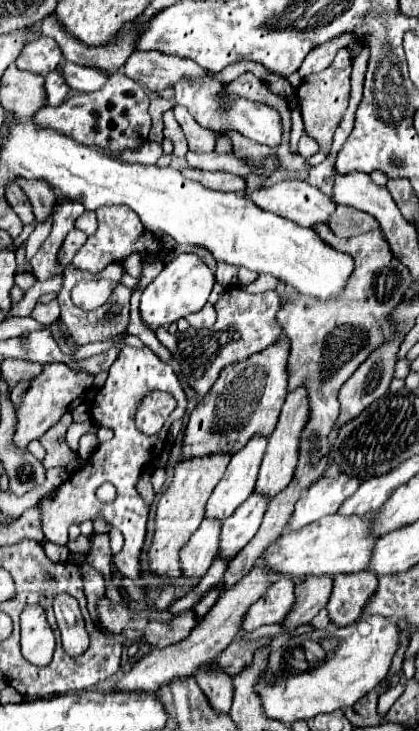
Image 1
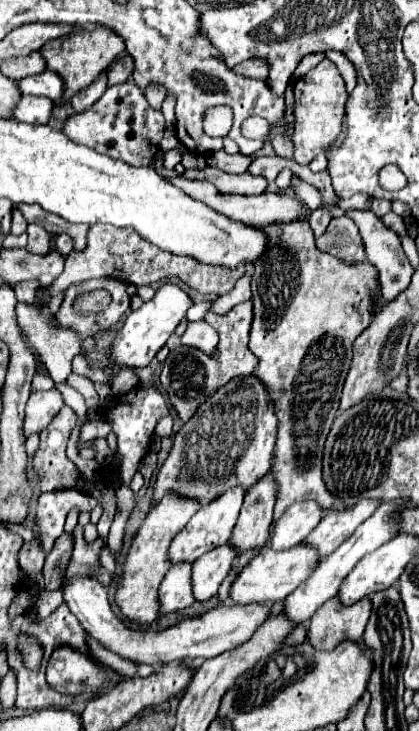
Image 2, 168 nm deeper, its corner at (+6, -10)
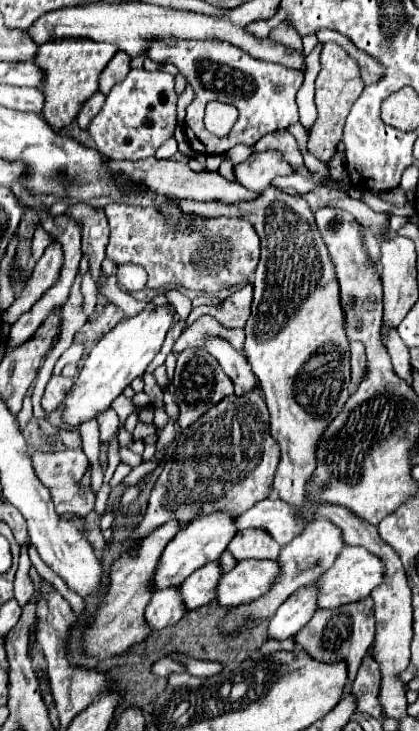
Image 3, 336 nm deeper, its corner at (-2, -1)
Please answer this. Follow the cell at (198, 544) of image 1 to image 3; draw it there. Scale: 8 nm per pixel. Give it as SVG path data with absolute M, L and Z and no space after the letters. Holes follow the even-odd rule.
M170 587L170 589L162 589L156 591L150 599L150 603L146 605L146 613L144 619L150 625L152 631L162 631L168 625L178 623L184 617L184 603L178 595L178 589Z

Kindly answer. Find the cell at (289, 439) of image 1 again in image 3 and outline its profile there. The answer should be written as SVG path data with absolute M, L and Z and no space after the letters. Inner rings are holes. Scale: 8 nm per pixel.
M248 529L246 533L238 533L230 545L230 553L234 559L244 561L244 559L276 559L280 553L280 545L264 533L262 529Z

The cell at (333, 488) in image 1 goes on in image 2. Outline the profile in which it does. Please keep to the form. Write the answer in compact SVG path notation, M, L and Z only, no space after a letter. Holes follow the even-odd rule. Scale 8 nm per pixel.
M304 500L288 506L282 518L276 522L274 542L272 542L274 548L286 550L300 544L320 524L322 514L324 510L320 510L318 502L312 500Z

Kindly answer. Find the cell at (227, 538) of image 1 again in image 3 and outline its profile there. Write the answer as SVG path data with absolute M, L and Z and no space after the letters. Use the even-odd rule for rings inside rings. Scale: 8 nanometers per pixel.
M208 563L202 569L198 569L196 573L192 573L188 577L188 581L184 581L178 587L178 593L180 593L182 601L184 601L186 611L198 609L198 607L208 605L210 601L214 601L220 571L222 569L218 567L218 563Z

